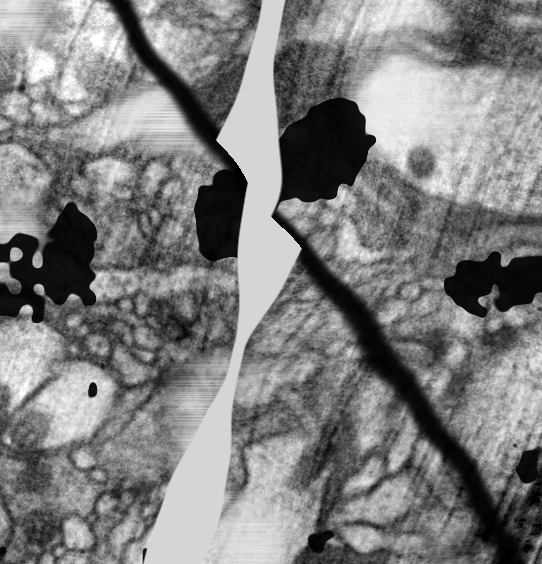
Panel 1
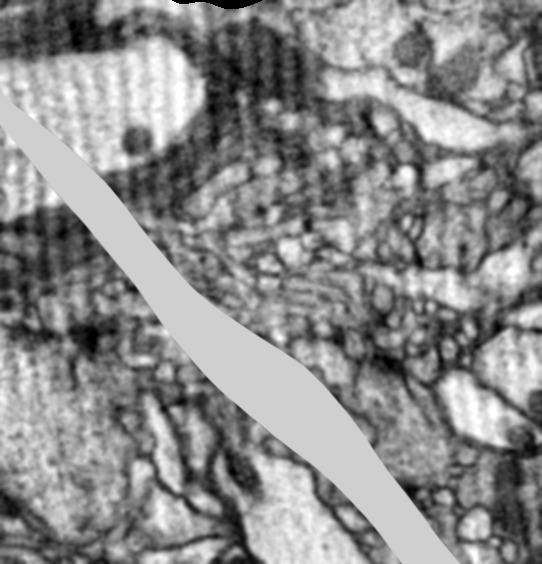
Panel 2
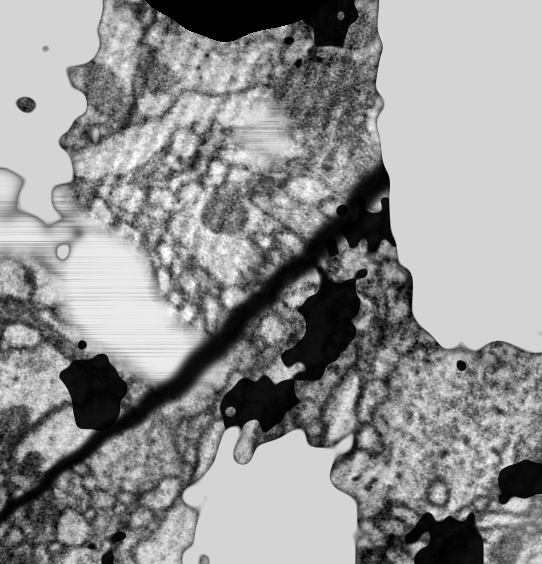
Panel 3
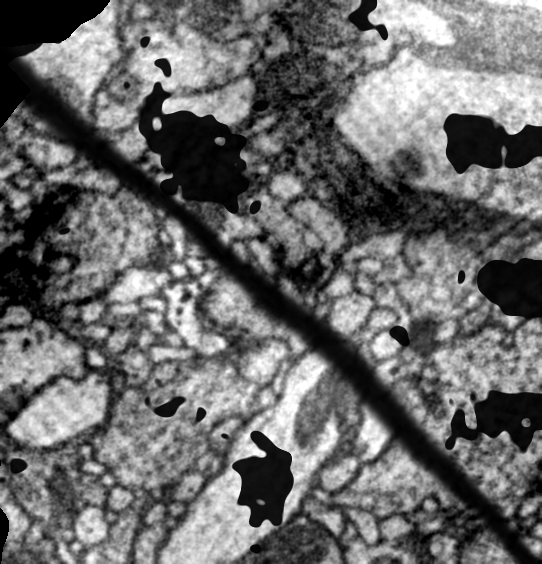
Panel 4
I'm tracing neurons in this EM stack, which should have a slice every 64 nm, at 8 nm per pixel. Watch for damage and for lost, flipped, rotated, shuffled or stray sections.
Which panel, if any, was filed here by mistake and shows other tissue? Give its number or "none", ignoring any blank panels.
none

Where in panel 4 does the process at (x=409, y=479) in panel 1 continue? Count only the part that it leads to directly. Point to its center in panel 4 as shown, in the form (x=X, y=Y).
(x=467, y=460)

